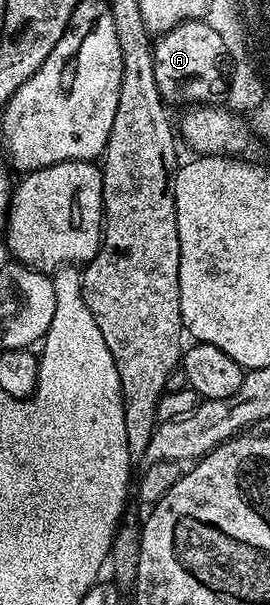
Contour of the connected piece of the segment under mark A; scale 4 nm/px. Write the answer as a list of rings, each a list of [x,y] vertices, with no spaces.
[[[202,19],[177,23],[171,31],[157,36],[153,48],[156,85],[167,104],[210,105],[227,94],[232,70],[227,51],[219,34]]]

